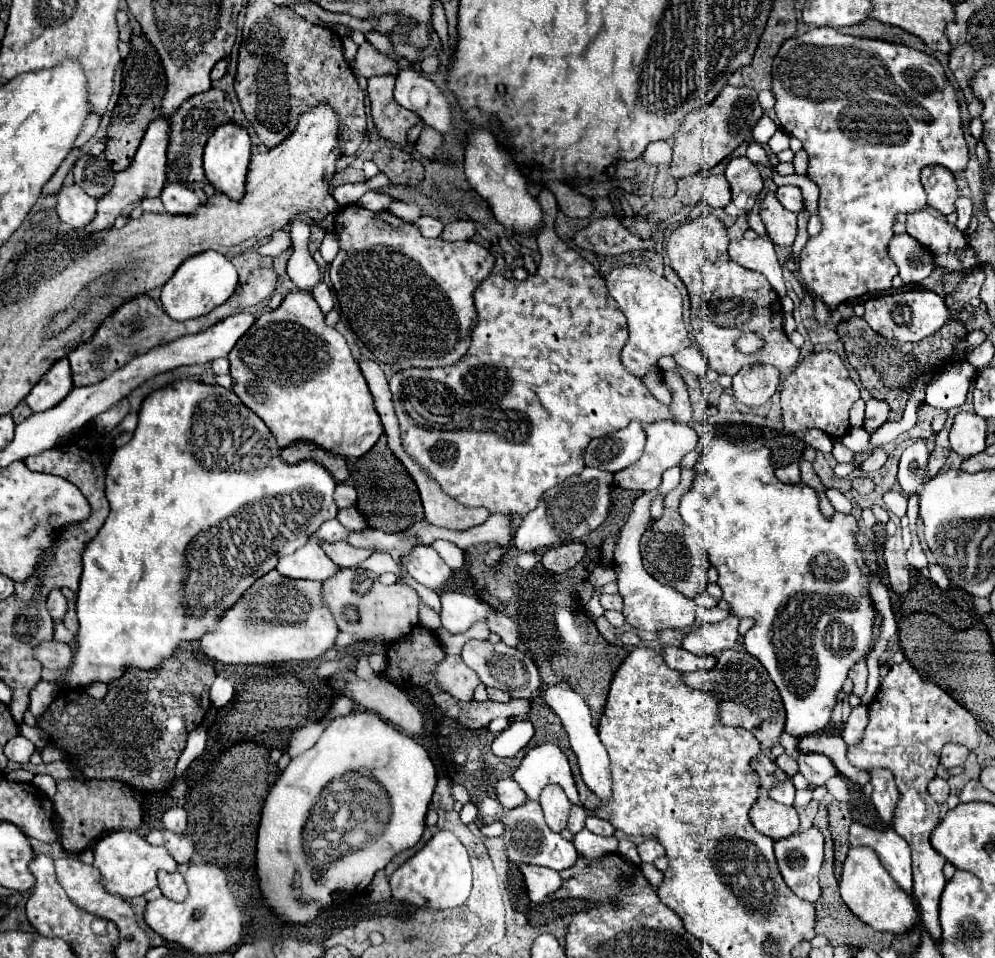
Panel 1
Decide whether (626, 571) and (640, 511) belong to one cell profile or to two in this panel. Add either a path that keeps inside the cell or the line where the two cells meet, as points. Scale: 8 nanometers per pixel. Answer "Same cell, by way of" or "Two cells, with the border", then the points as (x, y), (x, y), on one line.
Same cell, by way of (631, 542)

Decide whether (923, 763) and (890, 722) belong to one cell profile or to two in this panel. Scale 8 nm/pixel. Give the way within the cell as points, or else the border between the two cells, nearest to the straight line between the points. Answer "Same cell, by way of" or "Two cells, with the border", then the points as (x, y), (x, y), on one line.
Same cell, by way of (924, 755), (916, 745), (908, 733)

